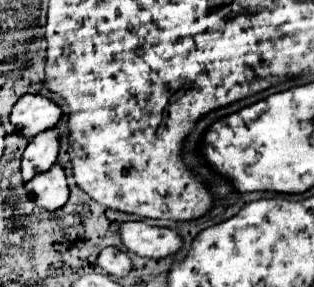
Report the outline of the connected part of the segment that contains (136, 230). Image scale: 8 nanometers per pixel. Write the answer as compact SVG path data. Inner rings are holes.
M142 220L122 222L118 232L128 252L134 252L138 256L156 258L156 260L174 254L182 246L182 238L178 236L178 232L170 228L148 226Z

